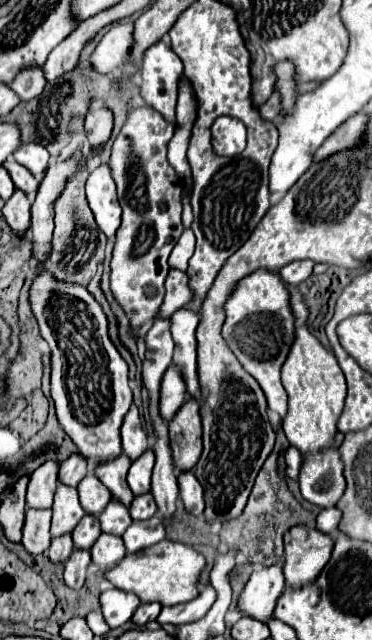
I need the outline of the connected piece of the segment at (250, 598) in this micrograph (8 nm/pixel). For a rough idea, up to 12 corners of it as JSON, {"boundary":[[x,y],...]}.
{"boundary":[[282,564],[256,568],[238,598],[268,624],[284,588]]}

